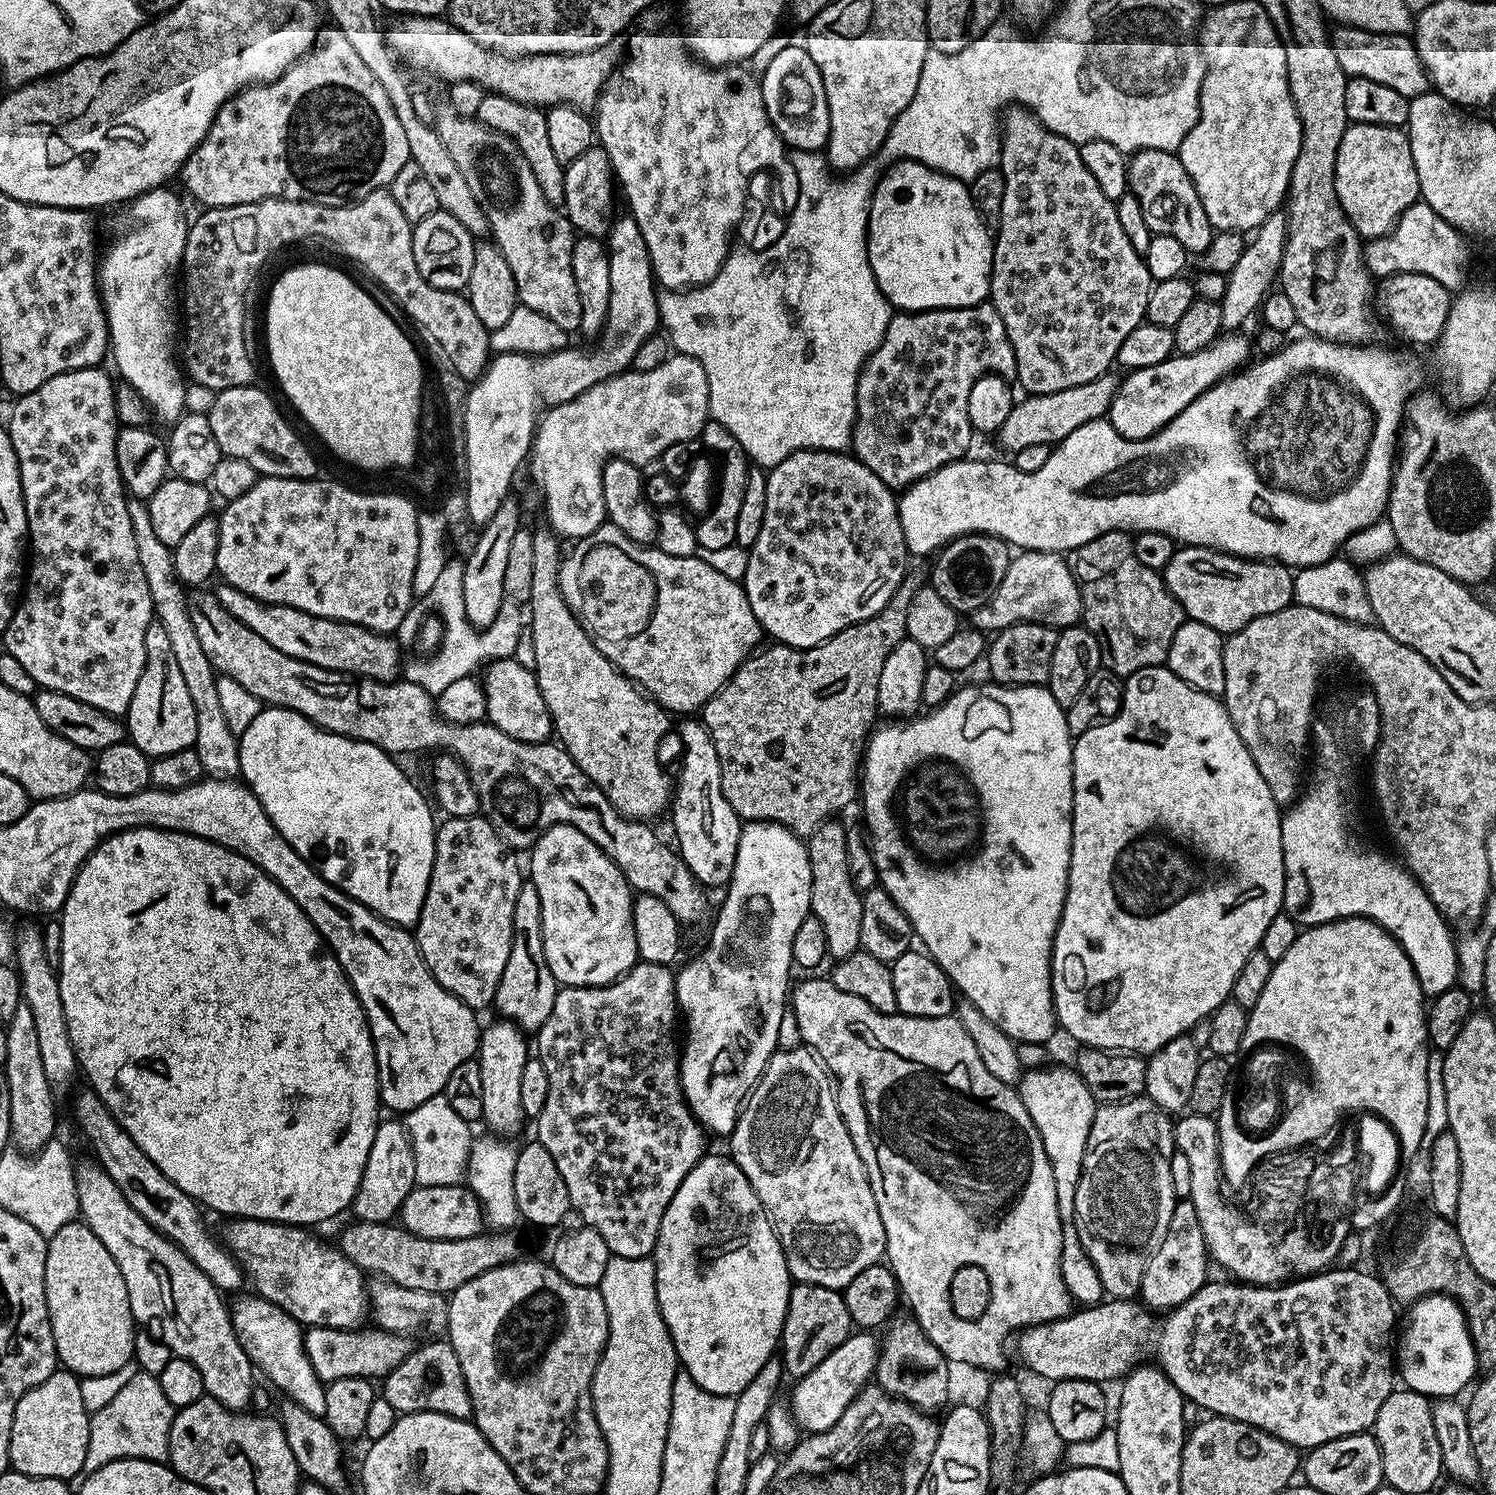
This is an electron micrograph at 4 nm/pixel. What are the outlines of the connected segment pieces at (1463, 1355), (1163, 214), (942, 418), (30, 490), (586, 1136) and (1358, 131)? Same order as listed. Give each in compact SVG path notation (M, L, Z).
M1428 1295L1417 1300L1409 1307L1410 1316L1406 1328L1402 1330L1402 1348L1397 1349L1396 1364L1398 1374L1405 1382L1409 1391L1422 1393L1429 1398L1452 1398L1459 1395L1471 1385L1470 1380L1479 1369L1479 1360L1476 1359L1476 1348L1473 1346L1472 1335L1469 1333L1468 1321L1460 1304L1446 1295Z
M1141 148L1131 153L1128 160L1128 192L1142 206L1142 218L1149 230L1158 236L1178 238L1189 254L1202 254L1210 246L1214 229L1198 190L1186 174L1176 152L1163 152L1157 148Z
M991 302L975 304L969 308L933 308L930 312L897 311L890 318L882 342L865 362L864 369L860 371L860 377L856 383L856 421L852 424L851 451L857 460L861 460L867 468L874 470L874 474L878 474L878 478L882 478L887 488L893 490L906 489L911 484L917 484L922 478L934 474L942 466L952 464L955 460L965 459L969 455L968 447L972 444L972 436L974 437L974 429L968 413L970 390L974 390L974 382L978 382L978 378L983 376L1000 376L1009 382L1016 380L1014 350L1010 346L1006 326L1002 326L1002 318L998 318L998 310Z
M103 367L83 368L66 374L58 374L58 378L50 378L50 382L42 382L38 390L19 397L12 408L12 417L6 421L8 436L14 446L14 454L18 458L20 485L24 509L28 519L27 543L30 545L30 563L26 568L26 583L22 588L22 599L7 630L2 633L2 640L8 647L7 655L34 678L40 688L49 688L62 694L70 694L70 698L78 698L78 702L90 702L90 706L98 706L98 710L109 712L111 716L123 717L130 706L130 698L134 698L134 686L138 686L138 678L146 662L146 626L154 622L150 586L146 586L146 574L142 574L142 562L138 562L138 546L135 545L134 530L130 526L130 500L116 457L116 439L122 427L116 416L116 390L114 380L104 373Z
M637 962L635 966L625 976L619 980L613 980L610 984L602 984L599 986L589 986L587 988L573 988L564 986L557 991L554 998L554 1010L550 1010L550 1018L546 1018L546 1022L538 1029L534 1036L534 1048L538 1051L538 1058L542 1062L542 1066L546 1066L546 1074L550 1077L550 1090L546 1093L546 1106L542 1106L542 1114L535 1117L536 1124L535 1139L542 1146L546 1146L546 1150L550 1150L550 1158L554 1158L554 1166L558 1166L558 1174L562 1174L562 1182L566 1182L566 1190L568 1191L568 1203L573 1213L577 1212L581 1216L583 1223L589 1228L598 1230L598 1234L602 1234L602 1238L606 1238L606 1246L609 1253L622 1258L648 1258L656 1249L656 1239L658 1238L658 1226L662 1226L662 1214L666 1214L666 1206L670 1206L670 1198L674 1198L674 1194L678 1190L678 1186L682 1186L682 1178L686 1178L686 1174L690 1174L690 1170L694 1170L694 1166L698 1161L704 1159L706 1149L704 1149L705 1129L701 1128L700 1121L693 1116L688 1103L684 1100L684 1091L680 1085L680 1057L678 1051L678 1032L676 1036L676 1020L678 1024L678 1009L676 1007L676 972L667 964L646 964Z
M1349 123L1348 128L1342 134L1342 142L1338 146L1336 155L1336 177L1334 178L1334 190L1338 194L1338 202L1346 214L1346 218L1354 226L1354 230L1362 238L1381 236L1389 232L1396 225L1396 219L1402 215L1415 200L1421 199L1420 183L1418 182L1418 170L1414 170L1414 154L1410 150L1407 131L1403 127L1391 128L1390 126L1374 126L1373 124Z

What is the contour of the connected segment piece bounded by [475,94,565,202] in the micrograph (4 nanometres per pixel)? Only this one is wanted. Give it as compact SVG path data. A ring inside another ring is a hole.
M486 94L482 102L478 102L475 119L485 124L487 128L510 137L522 150L526 162L530 162L530 170L534 170L534 178L538 178L538 186L542 188L542 194L553 202L562 201L565 165L558 162L550 146L550 138L546 131L546 115L537 105L514 102L505 96Z

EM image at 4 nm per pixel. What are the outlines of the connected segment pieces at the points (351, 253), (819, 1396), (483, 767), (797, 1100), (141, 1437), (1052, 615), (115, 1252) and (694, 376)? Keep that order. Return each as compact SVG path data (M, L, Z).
M381 190L371 192L370 194L366 194L366 198L356 201L355 204L343 204L342 206L322 206L321 204L302 202L301 200L263 200L257 204L243 204L242 206L230 206L229 208L204 208L201 213L201 216L196 221L193 219L189 223L188 237L186 238L186 246L184 247L184 263L182 265L182 273L184 272L184 280L182 276L182 368L191 383L201 384L218 393L227 388L246 386L255 381L256 368L252 365L251 354L248 353L248 295L252 292L252 283L255 282L256 275L263 270L264 263L275 252L280 252L283 248L288 248L291 244L298 243L299 240L312 240L315 236L321 236L326 243L333 244L342 255L349 256L356 264L361 264L404 307L405 314L437 344L435 347L438 351L446 354L446 358L450 358L450 362L454 362L458 374L465 382L479 380L480 376L484 373L484 369L487 368L490 359L490 349L488 347L490 330L486 326L482 326L482 322L478 322L478 314L474 314L474 306L470 306L467 295L460 292L438 290L434 286L430 286L430 282L426 282L426 278L422 278L422 274L418 274L418 266L414 266L414 246L412 245L412 230L414 225L408 221L406 214L402 214L402 210L398 210L398 202L394 202L391 191Z
M856 1330L838 1346L838 1350L830 1350L826 1358L810 1374L799 1377L792 1388L790 1405L793 1418L800 1430L811 1434L825 1432L846 1414L846 1406L854 1402L854 1398L862 1389L869 1387L870 1381L876 1375L876 1364L880 1361L881 1341L876 1340L871 1331Z
M208 594L200 600L200 604L195 602L189 603L188 613L194 622L194 631L198 634L198 642L202 645L202 654L206 654L206 658L210 658L213 668L221 676L229 676L234 678L234 682L241 684L245 690L250 690L250 694L254 694L254 698L260 700L261 705L271 706L274 708L289 708L298 714L302 714L311 722L320 728L325 728L327 732L336 732L340 736L348 736L351 740L361 740L362 742L370 742L377 744L384 752L389 754L397 754L396 752L420 752L423 748L440 748L436 750L443 750L445 753L456 757L464 766L465 772L468 773L472 780L472 788L476 792L476 797L480 803L479 811L484 815L494 826L494 830L509 848L513 850L531 849L532 845L538 842L538 838L547 828L555 824L569 824L578 830L582 830L582 834L586 834L586 838L590 838L590 842L594 842L594 846L598 846L609 858L614 862L614 866L618 866L618 870L626 878L628 887L635 890L637 893L645 892L646 894L654 894L654 898L662 898L662 902L666 902L666 906L670 906L670 910L683 925L696 924L708 912L708 900L704 897L705 889L702 887L699 880L696 879L695 874L688 869L686 862L680 857L679 851L671 843L668 844L655 832L648 822L641 822L639 820L630 820L624 816L620 811L614 807L612 803L606 798L606 794L597 786L587 774L576 765L574 758L570 758L568 751L564 749L559 743L545 742L542 744L527 744L521 740L510 738L510 734L502 734L502 730L498 730L493 724L481 722L478 724L452 724L448 720L443 720L439 712L436 710L436 702L434 697L427 693L420 685L415 685L405 678L397 678L394 680L371 680L365 676L353 676L350 672L335 672L334 670L326 670L322 666L314 666L310 662L302 662L298 658L290 658L290 654L282 654L282 650L278 650L274 646L270 646L270 642L266 642L260 635L254 634L254 630L250 630L250 626L242 626L242 622L238 622L238 618L234 618L234 614L230 614L224 607L218 603L215 595Z
M807 1047L780 1048L772 1053L764 1073L740 1109L730 1143L731 1160L746 1174L750 1186L754 1186L754 1194L758 1194L758 1202L762 1202L772 1219L793 1281L842 1290L866 1266L885 1259L886 1230L882 1230L882 1214L878 1214L874 1190L836 1105L833 1081L823 1063Z
M137 1371L136 1376L130 1378L126 1386L122 1386L122 1390L108 1405L91 1413L90 1442L83 1475L94 1474L94 1470L115 1460L153 1460L155 1464L165 1463L173 1415L174 1409L170 1402L166 1402L166 1394L162 1394L159 1379Z
M1024 550L1009 559L1002 586L994 590L990 602L978 606L978 610L970 614L970 624L985 634L995 634L1022 622L1038 622L1059 630L1079 625L1083 614L1080 584L1071 563L1059 552Z
M89 1162L77 1163L75 1169L80 1216L83 1223L87 1224L90 1230L94 1230L94 1234L98 1234L102 1246L110 1250L114 1262L118 1262L118 1270L126 1282L133 1317L140 1322L157 1320L160 1323L159 1335L166 1342L166 1346L170 1346L172 1355L181 1356L186 1362L194 1362L194 1366L198 1366L198 1374L202 1374L207 1395L222 1402L222 1406L227 1408L247 1409L247 1404L252 1400L254 1365L238 1342L229 1305L220 1289L214 1282L210 1282L210 1278L206 1278L206 1274L202 1274L202 1270L198 1270L198 1266L173 1240L167 1240L150 1222L146 1222L146 1218L142 1218L142 1214L138 1214L138 1210L134 1210L134 1206L130 1206L130 1202L126 1202L122 1190L114 1186L114 1178L110 1178L104 1168L95 1162Z
M672 354L654 370L637 372L625 370L619 376L590 386L578 398L570 402L551 405L548 413L538 420L536 435L532 438L530 465L532 476L540 480L544 491L544 512L547 523L557 537L588 536L605 523L604 499L602 498L602 474L609 460L625 460L637 466L659 461L662 453L678 442L696 440L708 423L708 383L706 370L694 358Z

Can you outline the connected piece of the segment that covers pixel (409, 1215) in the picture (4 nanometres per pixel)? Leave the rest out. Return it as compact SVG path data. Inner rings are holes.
M463 1183L413 1188L406 1202L402 1202L398 1220L406 1231L418 1238L438 1238L439 1240L479 1236L486 1228L484 1207L480 1205L480 1200L472 1193L472 1189Z

